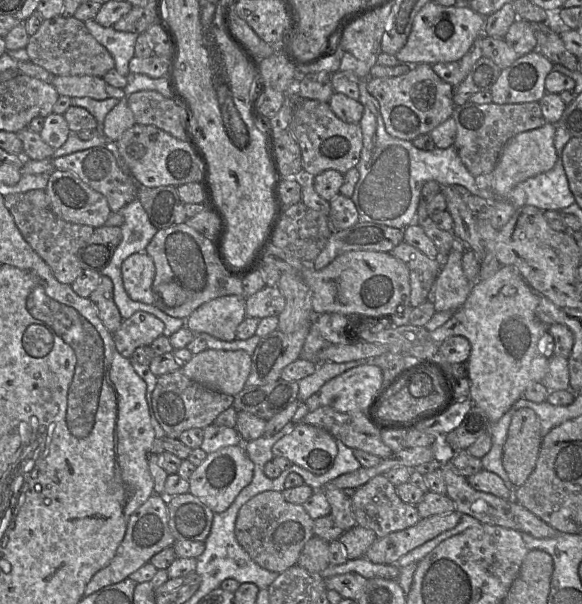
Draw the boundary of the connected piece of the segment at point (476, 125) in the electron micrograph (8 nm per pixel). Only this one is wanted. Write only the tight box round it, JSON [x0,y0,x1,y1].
[451,102,547,177]

